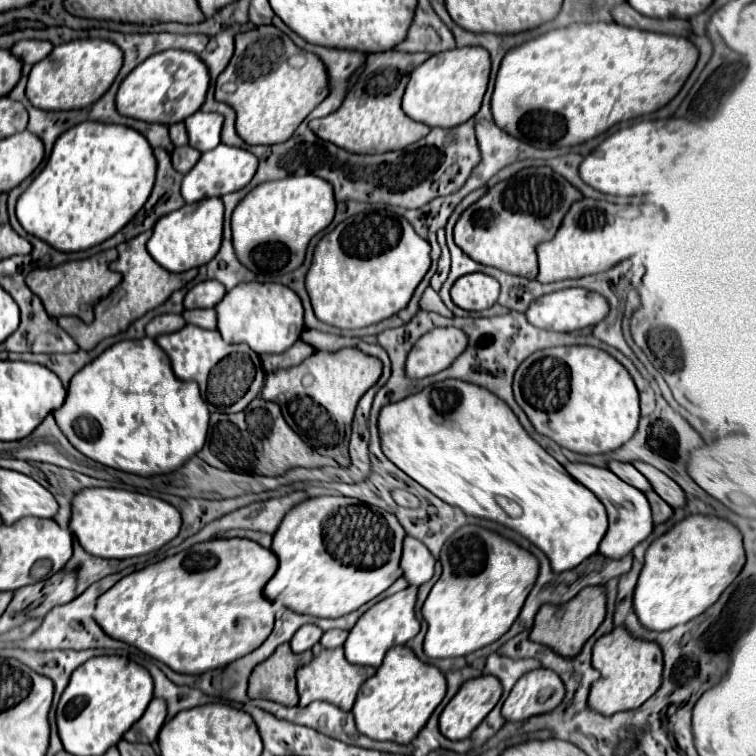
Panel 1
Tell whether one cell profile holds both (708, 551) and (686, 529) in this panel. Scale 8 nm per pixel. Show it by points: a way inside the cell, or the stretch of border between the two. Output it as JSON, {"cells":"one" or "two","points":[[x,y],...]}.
{"cells":"one","points":[[701,539]]}

